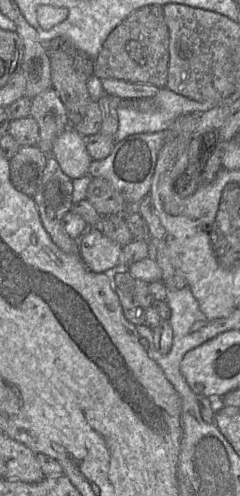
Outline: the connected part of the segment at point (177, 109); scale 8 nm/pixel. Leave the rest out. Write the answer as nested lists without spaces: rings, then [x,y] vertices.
[[[166,86],[153,96],[155,108],[139,111],[131,102],[121,101],[118,107],[118,128],[116,142],[140,133],[154,133],[170,127],[176,118],[191,113],[201,113],[213,105],[200,103],[178,94]]]

